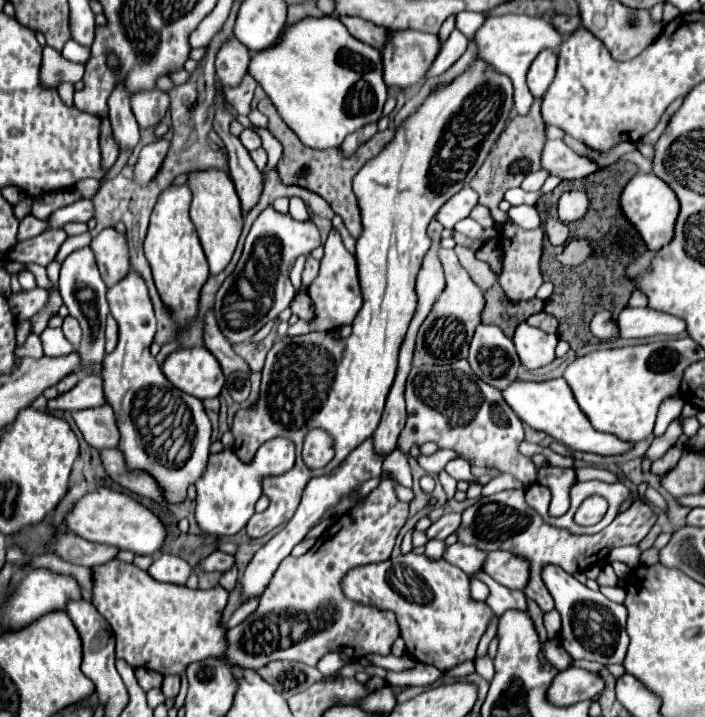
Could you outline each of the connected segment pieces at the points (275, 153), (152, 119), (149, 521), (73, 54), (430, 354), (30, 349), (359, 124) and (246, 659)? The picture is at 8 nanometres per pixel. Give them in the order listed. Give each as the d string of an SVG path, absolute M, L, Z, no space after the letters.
M264 128L264 130L256 130L260 136L262 136L262 146L266 148L268 152L268 166L264 168L264 172L268 172L270 168L274 168L278 164L278 156L282 154L282 146L278 140L274 140L274 136L270 136L270 132Z
M160 90L136 92L136 94L132 94L130 104L132 104L132 112L138 120L138 126L140 128L154 128L164 118L170 98L166 92L160 92Z
M98 488L96 492L80 498L74 510L66 516L66 524L74 534L90 542L110 544L120 550L130 550L134 554L146 554L146 556L162 552L164 540L168 536L164 522L152 510L148 510L132 496L114 492L110 488Z
M68 40L68 42L64 44L64 48L62 48L62 54L64 54L66 58L72 58L72 62L84 64L84 62L90 58L90 48L82 48L78 42Z
M440 250L440 260L446 272L446 288L432 308L430 316L418 330L416 350L414 350L414 366L422 364L452 364L468 356L470 340L474 336L476 326L482 322L484 308L484 292L472 282L470 274L460 266L454 250Z
M30 334L24 346L16 346L15 356L17 357L30 357L40 358L42 356L42 340L36 334Z
M334 16L304 18L286 28L284 40L278 46L260 50L252 56L248 72L258 80L268 98L278 108L282 120L298 134L298 138L306 146L318 150L338 148L350 132L378 122L388 98L388 88L382 78L382 52L350 36L346 26Z
M396 448L384 460L382 472L392 472L392 478L382 480L368 494L366 502L346 516L344 528L338 534L300 558L288 556L282 560L262 594L260 606L242 624L228 630L228 660L232 664L260 668L272 660L296 660L316 666L328 652L344 652L355 661L364 654L390 654L392 644L400 636L396 616L374 606L358 606L344 598L340 590L340 580L350 568L390 558L396 536L408 518L408 504L400 502L394 492L394 482L412 486L408 454Z

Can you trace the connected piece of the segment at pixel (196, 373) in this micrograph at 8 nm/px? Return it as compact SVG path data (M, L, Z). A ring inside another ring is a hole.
M186 348L172 352L162 372L182 392L190 392L200 400L216 398L224 386L224 374L208 348Z

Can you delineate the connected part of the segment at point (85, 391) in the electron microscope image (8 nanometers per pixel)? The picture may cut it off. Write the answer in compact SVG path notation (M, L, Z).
M84 376L70 392L60 394L54 400L48 400L48 410L86 410L86 408L96 408L104 406L106 396L104 396L104 380L100 376Z

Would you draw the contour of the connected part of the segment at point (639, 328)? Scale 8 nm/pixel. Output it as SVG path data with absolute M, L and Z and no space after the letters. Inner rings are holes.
M624 308L618 316L618 328L622 338L648 338L648 336L676 336L686 330L684 320L656 312L654 308Z

